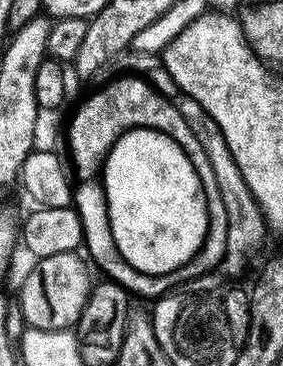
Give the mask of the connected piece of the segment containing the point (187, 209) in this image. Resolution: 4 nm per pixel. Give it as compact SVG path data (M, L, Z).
M146 127L120 135L103 160L104 173L105 208L109 211L111 233L119 253L123 253L130 265L148 275L162 275L179 269L195 257L207 233L204 195L187 153L183 153L171 137L158 131L148 131Z

